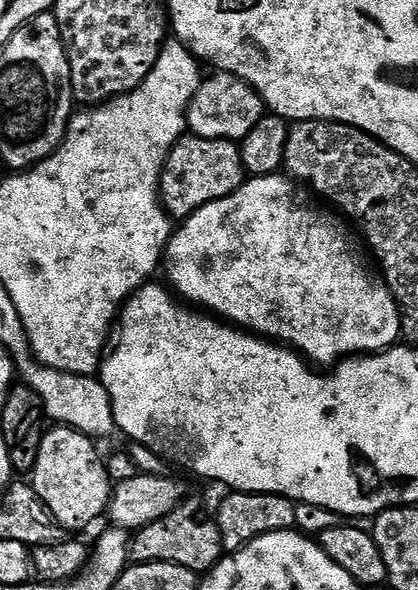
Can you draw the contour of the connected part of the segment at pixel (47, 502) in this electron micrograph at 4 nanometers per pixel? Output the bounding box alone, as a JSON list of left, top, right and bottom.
[32,425,112,530]

